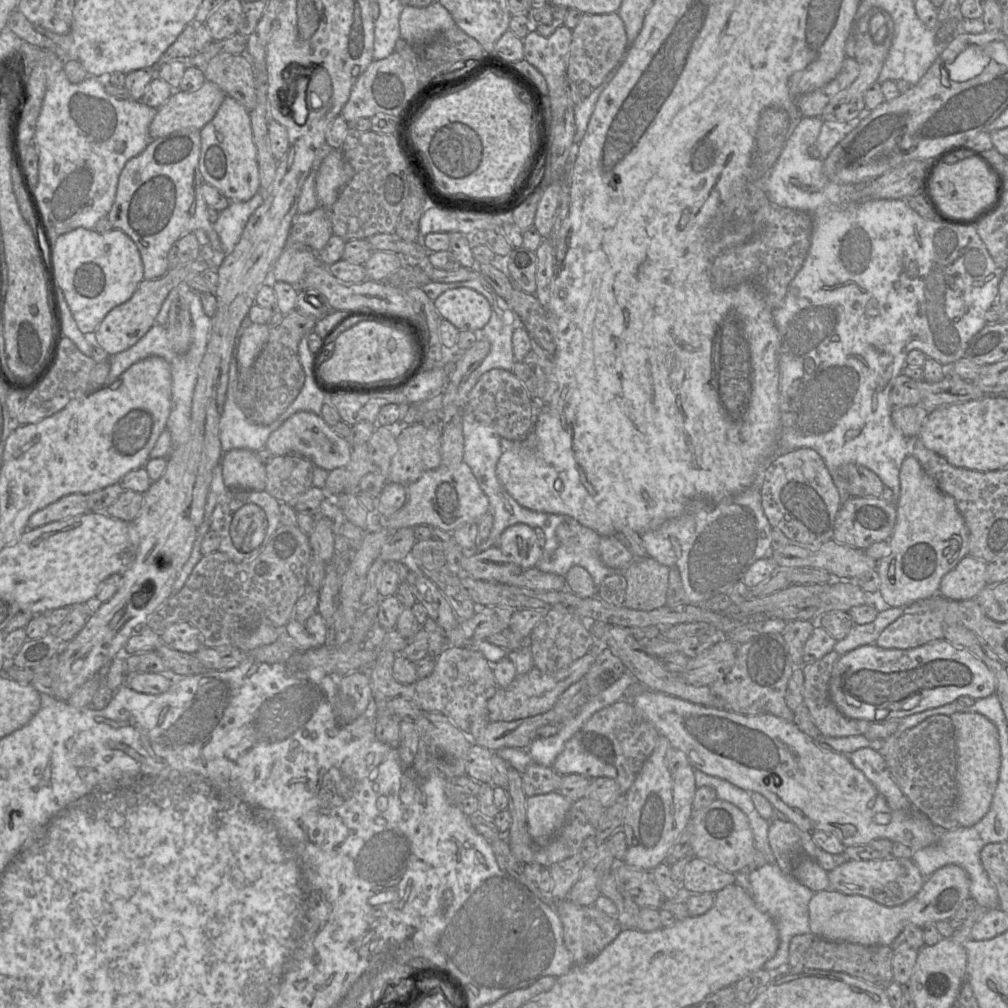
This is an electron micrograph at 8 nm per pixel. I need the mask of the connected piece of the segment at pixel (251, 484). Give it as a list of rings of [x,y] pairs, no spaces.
[[[231,449],[223,454],[220,467],[227,489],[265,490],[265,465],[254,451]]]

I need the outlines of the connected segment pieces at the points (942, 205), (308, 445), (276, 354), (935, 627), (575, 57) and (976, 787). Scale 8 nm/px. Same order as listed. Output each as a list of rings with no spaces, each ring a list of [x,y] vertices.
[[[978,157],[959,158],[951,163],[932,165],[925,174],[923,190],[937,215],[955,219],[969,218],[998,201],[1000,177],[987,162]]]
[[[309,411],[296,412],[286,419],[270,434],[266,448],[274,456],[298,454],[309,459],[315,466],[327,471],[346,467],[352,452],[351,444],[344,437],[338,435],[319,414]]]
[[[296,310],[285,315],[280,323],[269,327],[267,343],[254,363],[246,369],[239,369],[235,400],[249,422],[258,425],[273,423],[298,396],[306,378],[300,362],[298,346],[305,335],[313,332],[319,319],[314,315],[302,314]]]
[[[904,613],[883,630],[876,644],[884,649],[910,649],[938,639],[944,635],[942,622],[934,613]]]
[[[618,13],[584,14],[572,30],[567,75],[575,83],[588,82],[593,88],[600,86],[608,73],[617,65],[628,47],[624,23]]]
[[[956,712],[950,715],[957,742],[957,820],[960,827],[971,827],[989,811],[998,783],[1001,749],[997,727],[979,713]]]

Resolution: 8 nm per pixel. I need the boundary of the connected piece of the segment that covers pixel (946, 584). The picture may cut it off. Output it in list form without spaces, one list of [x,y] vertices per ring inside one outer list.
[[[967,555],[940,582],[939,594],[950,600],[974,599],[987,586],[987,562]]]

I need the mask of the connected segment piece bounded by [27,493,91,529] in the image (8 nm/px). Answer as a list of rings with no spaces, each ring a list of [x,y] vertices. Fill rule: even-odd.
[[[69,494],[32,514],[27,527],[28,529],[34,529],[54,521],[65,520],[88,512],[91,511],[88,507],[86,494]]]

